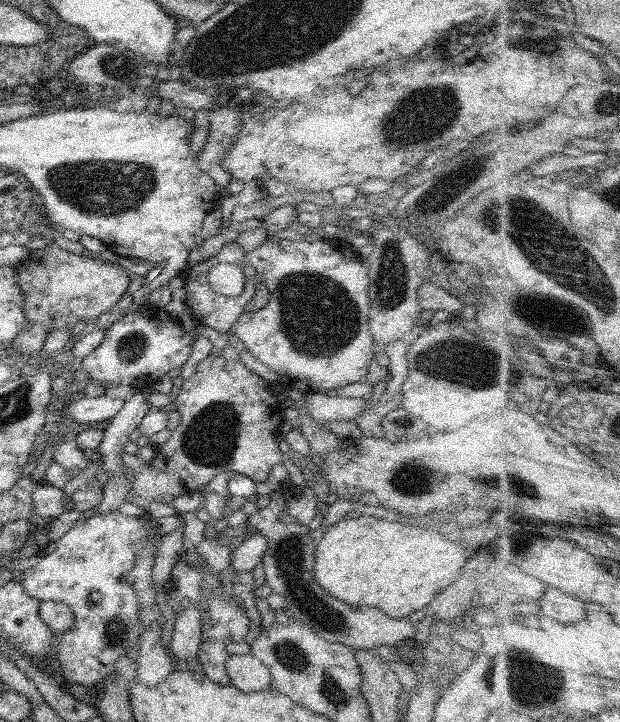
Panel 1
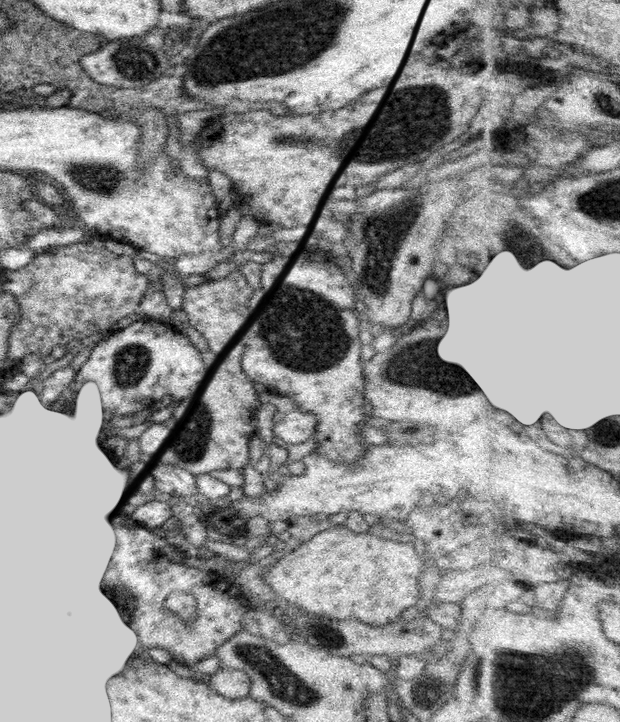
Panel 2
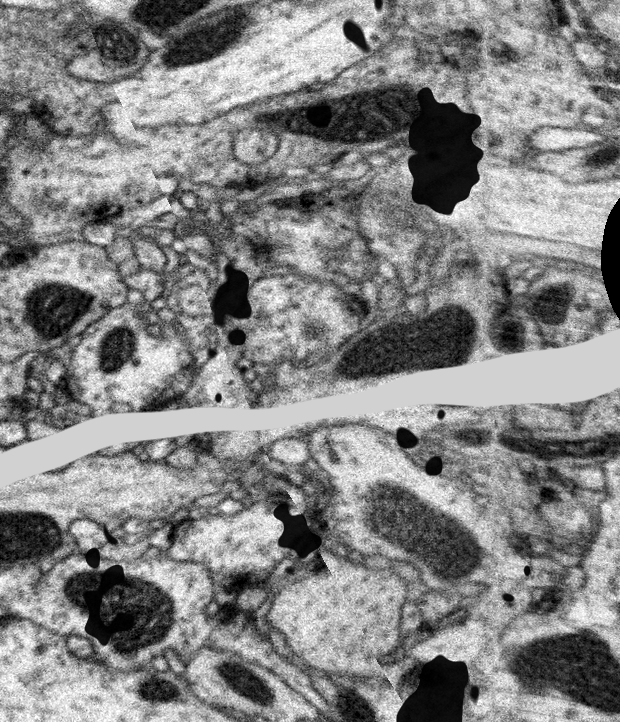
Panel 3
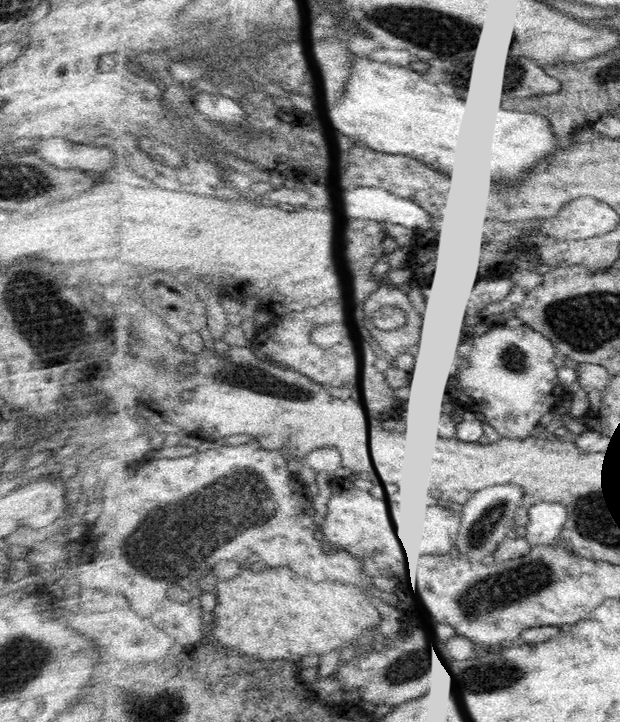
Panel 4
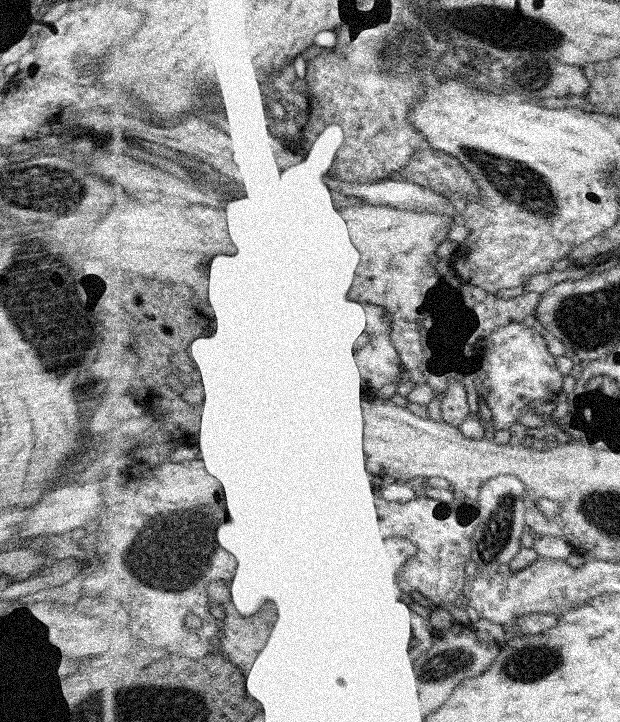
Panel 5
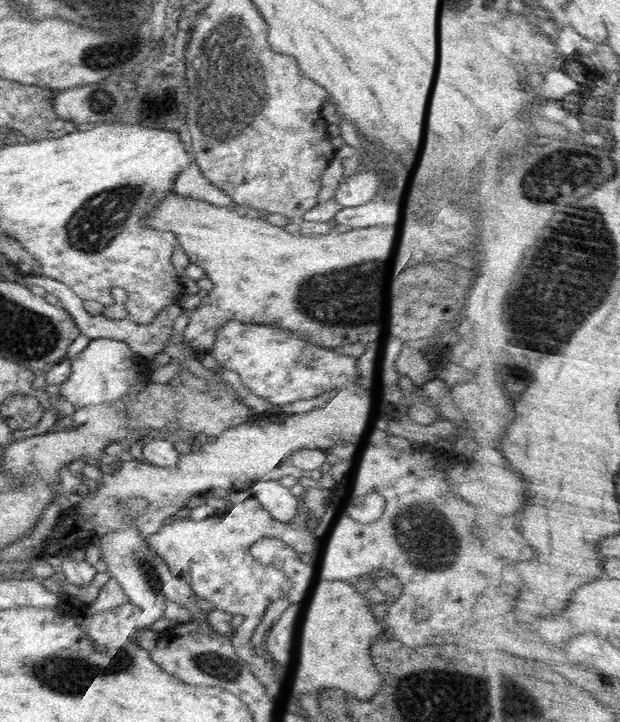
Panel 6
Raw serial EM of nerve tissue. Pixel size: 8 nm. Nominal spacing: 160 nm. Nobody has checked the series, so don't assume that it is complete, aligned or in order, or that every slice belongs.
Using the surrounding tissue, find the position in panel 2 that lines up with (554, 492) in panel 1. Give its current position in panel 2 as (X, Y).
(540, 498)

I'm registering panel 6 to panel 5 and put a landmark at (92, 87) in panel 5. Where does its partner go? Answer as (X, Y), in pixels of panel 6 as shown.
(501, 93)

